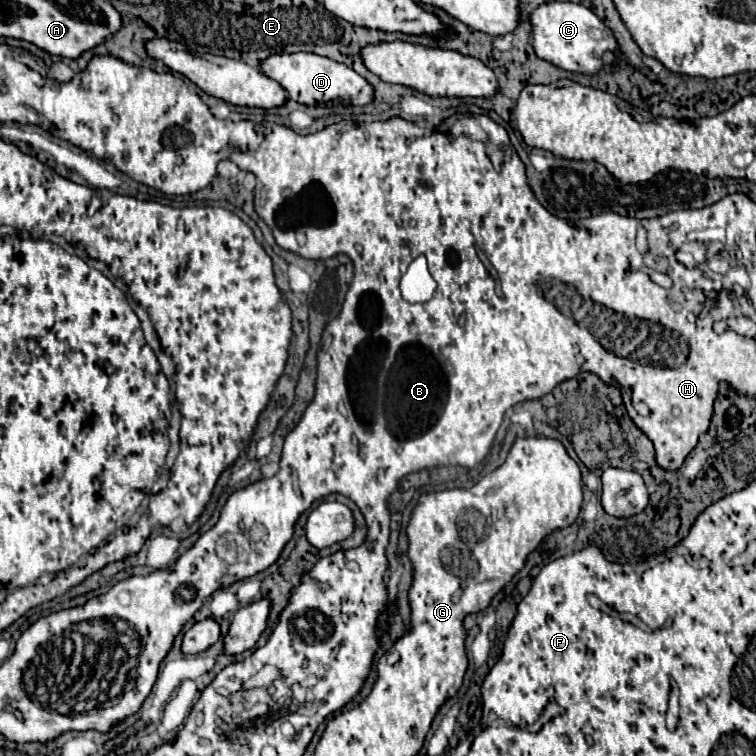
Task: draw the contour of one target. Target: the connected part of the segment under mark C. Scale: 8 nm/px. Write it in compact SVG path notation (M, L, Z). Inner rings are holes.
M548 2L534 10L532 14L532 46L534 52L552 62L558 68L580 72L586 76L598 76L604 68L602 56L606 52L614 54L614 66L622 66L620 52L616 52L616 36L612 30L586 6L574 2Z

